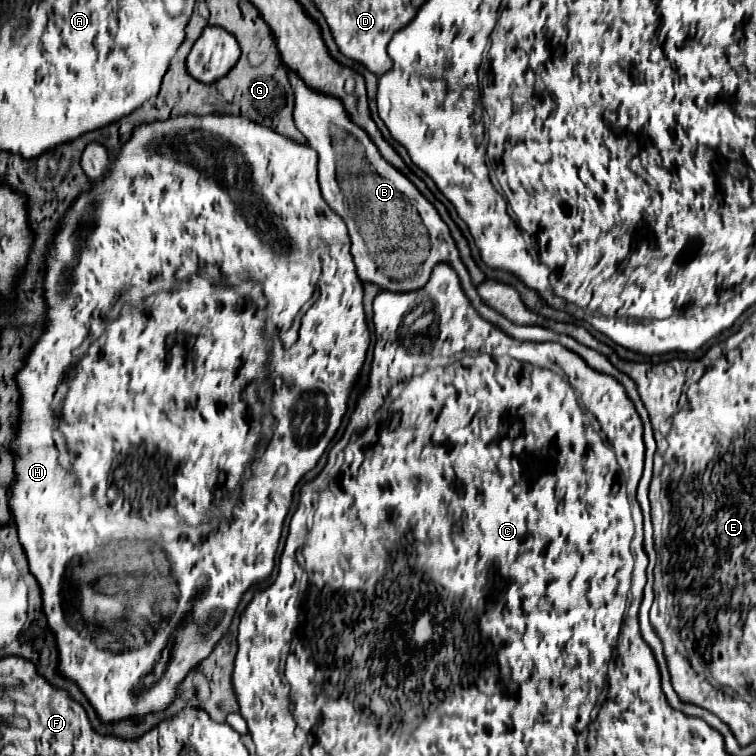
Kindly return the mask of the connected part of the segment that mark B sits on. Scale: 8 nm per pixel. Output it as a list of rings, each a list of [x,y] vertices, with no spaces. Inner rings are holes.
[[[288,72],[288,76],[296,94],[296,108],[294,108],[296,126],[308,138],[308,146],[316,150],[318,154],[318,182],[320,182],[322,196],[328,202],[328,206],[336,214],[340,214],[348,226],[348,234],[352,240],[352,256],[358,268],[358,276],[364,282],[376,284],[380,290],[386,290],[386,292],[414,292],[424,288],[436,264],[440,262],[450,264],[456,270],[468,300],[472,302],[472,306],[484,320],[498,326],[502,332],[506,332],[514,340],[558,342],[566,346],[568,350],[578,352],[578,356],[592,370],[616,378],[624,386],[628,398],[634,402],[636,412],[642,412],[644,406],[636,392],[636,384],[630,378],[626,378],[626,374],[618,372],[608,362],[606,356],[594,352],[592,348],[586,348],[584,344],[576,342],[570,336],[556,334],[548,328],[510,324],[510,320],[506,320],[504,316],[488,308],[480,300],[474,284],[470,282],[468,270],[458,256],[458,248],[450,236],[450,230],[442,222],[434,206],[416,190],[416,186],[406,176],[402,176],[396,168],[392,168],[390,164],[386,164],[386,160],[382,160],[380,152],[370,142],[368,134],[360,126],[350,122],[350,118],[346,116],[346,110],[342,108],[342,104],[338,104],[338,100],[334,100],[334,96],[318,96],[318,92],[310,92],[310,88],[306,88],[306,84],[302,84],[302,80],[294,76],[294,72]],[[358,158],[368,160],[370,174],[358,172],[354,164],[358,162]]]

